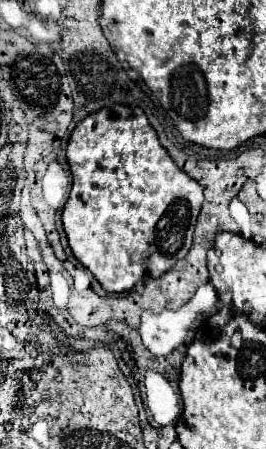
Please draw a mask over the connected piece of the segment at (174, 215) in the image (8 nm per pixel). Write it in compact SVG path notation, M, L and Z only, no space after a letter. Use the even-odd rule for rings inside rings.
M115 104L115 106L101 108L101 110L93 112L93 114L89 114L89 116L85 116L75 126L75 130L71 132L71 138L69 138L69 144L67 144L67 162L69 162L69 168L71 168L71 174L73 174L73 188L71 188L69 200L67 200L65 208L63 208L63 228L65 228L65 234L67 234L73 256L97 278L97 282L101 284L103 290L107 290L107 292L127 292L141 280L159 278L163 272L173 268L177 260L185 258L185 254L191 248L193 228L195 228L195 222L197 222L197 216L199 216L199 210L201 210L201 204L203 204L203 190L193 178L189 178L169 158L167 150L161 146L155 130L151 128L151 124L149 124L147 116L143 114L143 110L129 108L129 106L123 106L123 104Z

